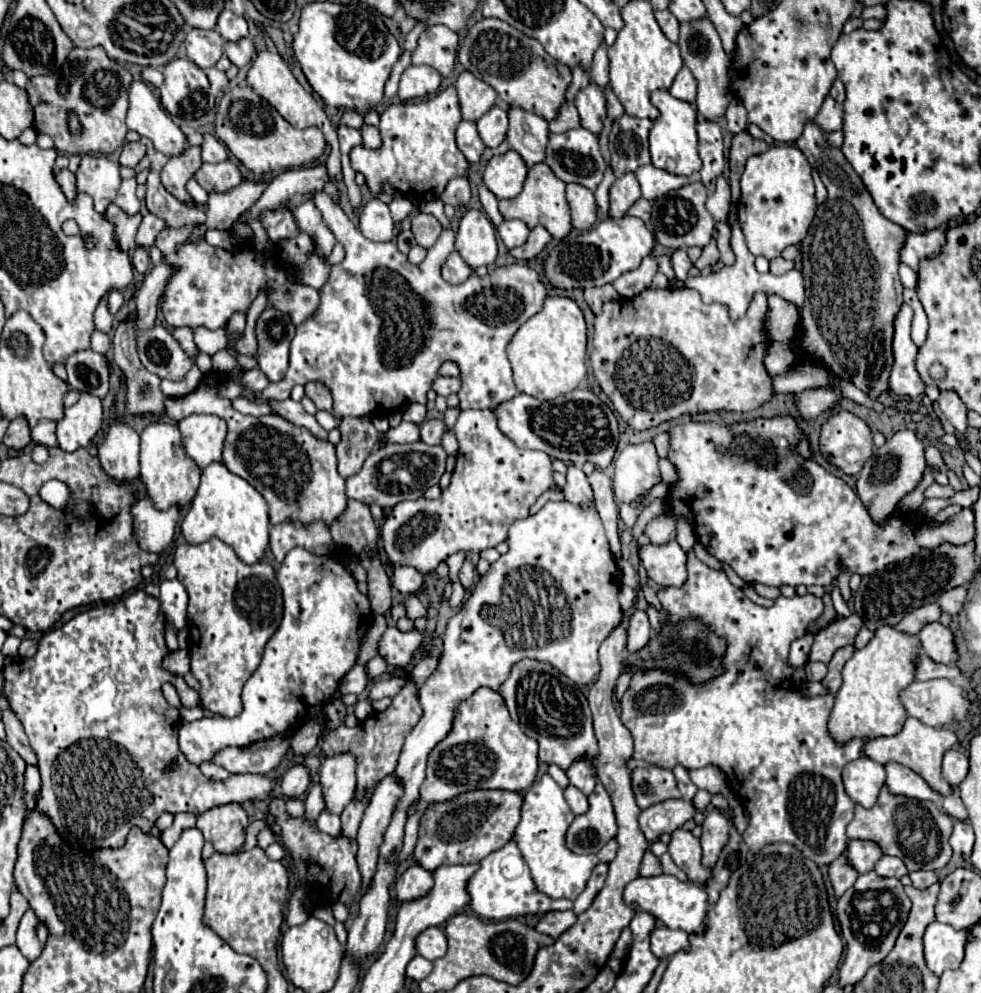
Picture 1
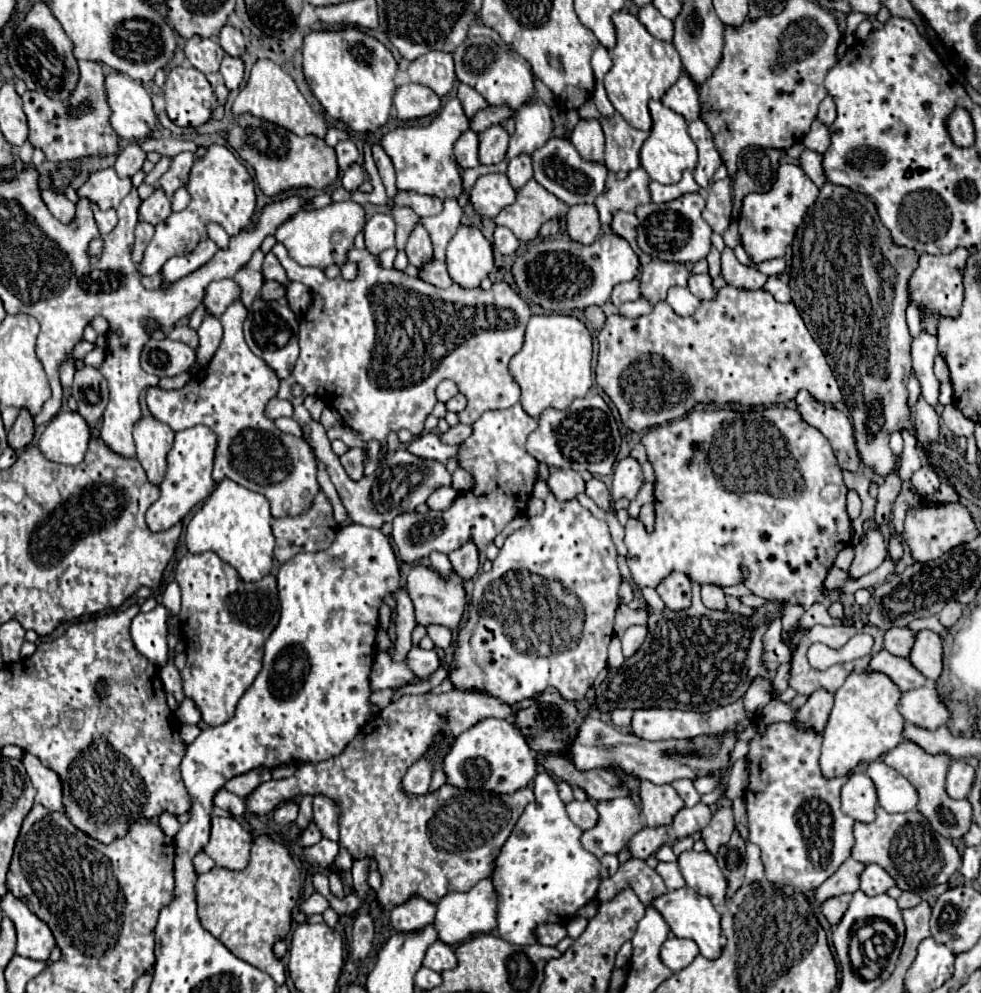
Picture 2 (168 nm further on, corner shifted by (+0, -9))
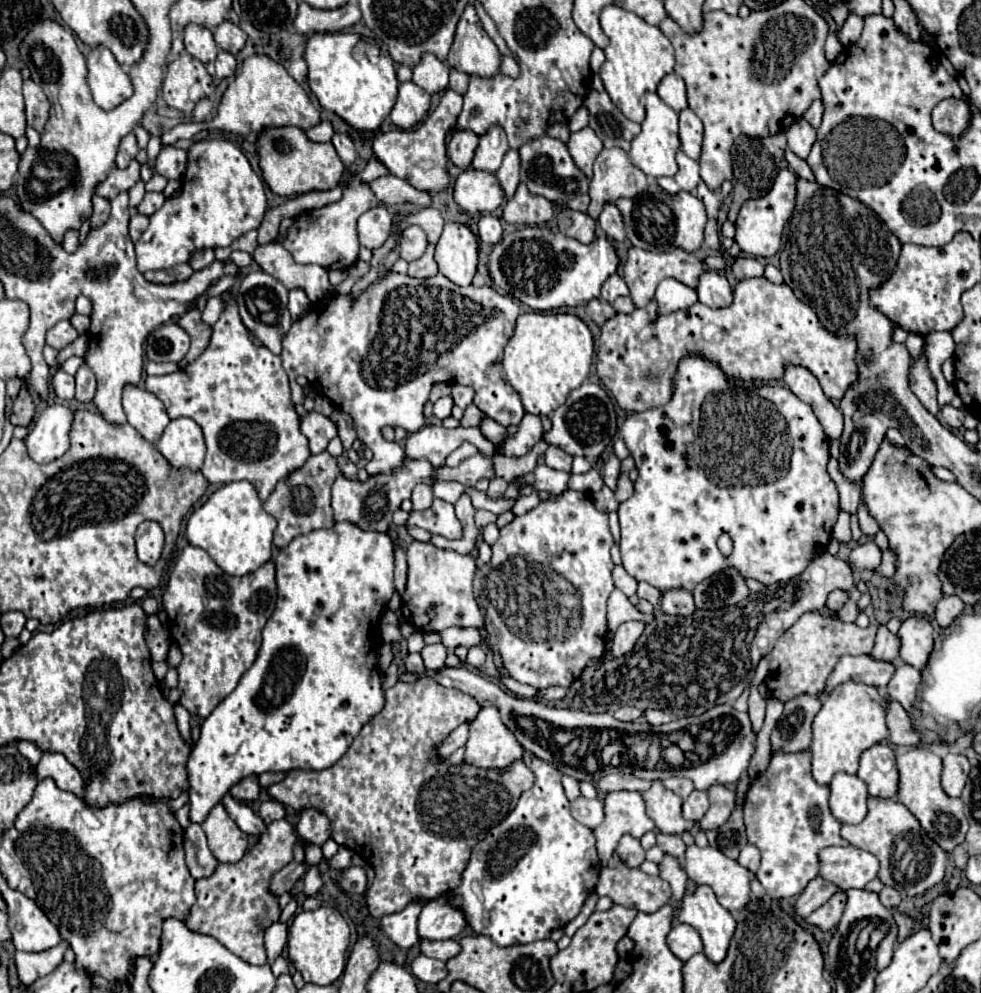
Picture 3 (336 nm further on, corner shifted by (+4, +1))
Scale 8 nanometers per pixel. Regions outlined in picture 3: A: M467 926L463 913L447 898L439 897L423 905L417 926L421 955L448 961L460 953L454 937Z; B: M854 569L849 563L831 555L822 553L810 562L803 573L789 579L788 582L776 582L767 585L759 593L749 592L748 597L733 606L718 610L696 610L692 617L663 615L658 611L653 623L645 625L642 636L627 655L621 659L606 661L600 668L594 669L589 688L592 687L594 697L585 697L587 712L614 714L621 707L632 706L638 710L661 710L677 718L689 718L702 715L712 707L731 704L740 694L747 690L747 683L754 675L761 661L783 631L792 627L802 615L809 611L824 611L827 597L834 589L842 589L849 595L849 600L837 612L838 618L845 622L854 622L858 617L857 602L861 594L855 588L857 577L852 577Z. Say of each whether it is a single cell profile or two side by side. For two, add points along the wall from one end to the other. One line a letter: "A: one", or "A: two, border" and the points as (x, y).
A: two, border (454, 939), (430, 940), (423, 938), (419, 940)
B: one

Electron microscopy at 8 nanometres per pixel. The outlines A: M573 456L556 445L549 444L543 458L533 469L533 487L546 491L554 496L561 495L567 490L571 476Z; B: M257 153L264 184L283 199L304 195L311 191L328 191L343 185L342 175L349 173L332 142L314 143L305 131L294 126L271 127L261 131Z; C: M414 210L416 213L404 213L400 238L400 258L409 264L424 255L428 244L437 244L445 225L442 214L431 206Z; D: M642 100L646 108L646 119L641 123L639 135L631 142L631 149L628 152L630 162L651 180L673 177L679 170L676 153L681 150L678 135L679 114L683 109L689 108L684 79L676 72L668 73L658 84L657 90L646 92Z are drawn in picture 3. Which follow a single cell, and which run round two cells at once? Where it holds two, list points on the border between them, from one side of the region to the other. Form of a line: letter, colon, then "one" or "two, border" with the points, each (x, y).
A: two, border (541, 459), (551, 468), (570, 472)
B: one
C: two, border (404, 226), (417, 224), (424, 231), (426, 240), (429, 243)
D: two, border (656, 91), (666, 103), (678, 114)

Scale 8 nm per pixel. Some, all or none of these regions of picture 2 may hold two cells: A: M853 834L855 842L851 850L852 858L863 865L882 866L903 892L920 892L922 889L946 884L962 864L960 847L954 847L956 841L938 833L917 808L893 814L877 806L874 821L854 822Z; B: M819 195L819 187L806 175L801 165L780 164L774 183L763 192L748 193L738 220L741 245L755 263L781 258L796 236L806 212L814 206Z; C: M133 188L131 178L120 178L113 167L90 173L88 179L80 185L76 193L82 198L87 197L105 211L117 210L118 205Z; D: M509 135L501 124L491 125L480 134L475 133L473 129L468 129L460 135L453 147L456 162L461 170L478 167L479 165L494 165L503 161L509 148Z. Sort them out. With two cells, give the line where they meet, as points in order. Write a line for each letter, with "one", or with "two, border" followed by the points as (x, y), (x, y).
A: one
B: one
C: one
D: two, border (478, 134), (478, 160), (480, 164)

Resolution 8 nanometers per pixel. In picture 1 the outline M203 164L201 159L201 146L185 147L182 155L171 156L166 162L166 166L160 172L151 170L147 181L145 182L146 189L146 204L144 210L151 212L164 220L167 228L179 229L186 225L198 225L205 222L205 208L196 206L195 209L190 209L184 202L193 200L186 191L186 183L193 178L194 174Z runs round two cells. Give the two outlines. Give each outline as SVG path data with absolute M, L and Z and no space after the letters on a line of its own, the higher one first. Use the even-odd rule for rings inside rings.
M187 145L182 155L171 156L159 172L162 185L182 202L193 200L186 191L186 183L193 178L202 164L201 146Z
M151 170L145 182L146 204L144 210L164 220L167 228L179 229L186 225L198 225L205 222L205 208L196 206L190 209L184 202L172 196L164 185L158 171Z

